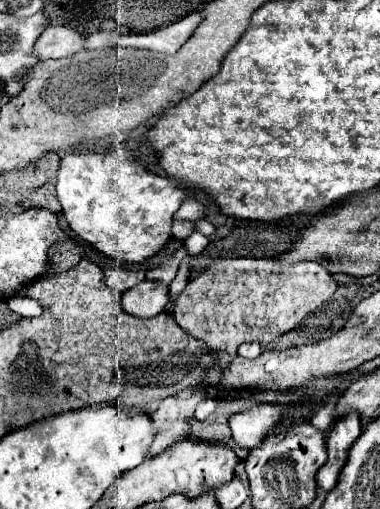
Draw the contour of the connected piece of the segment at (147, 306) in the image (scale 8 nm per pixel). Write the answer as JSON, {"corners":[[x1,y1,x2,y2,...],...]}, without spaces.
{"corners":[[143,280,123,294,123,308,127,314,151,318,169,304,169,284,161,280]]}

